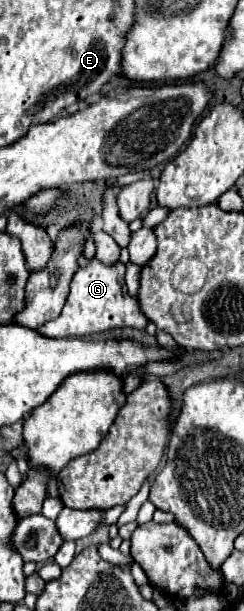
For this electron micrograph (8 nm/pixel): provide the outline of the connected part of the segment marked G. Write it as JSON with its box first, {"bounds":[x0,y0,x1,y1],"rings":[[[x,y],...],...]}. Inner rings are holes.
{"bounds":[38,257,148,337],"rings":[[[80,257],[78,271],[74,273],[70,295],[66,299],[66,305],[58,319],[48,321],[38,327],[38,333],[46,337],[88,337],[92,333],[110,331],[116,327],[134,327],[134,329],[146,329],[148,319],[138,307],[138,301],[134,297],[128,297],[126,285],[124,285],[124,263],[112,263],[102,265],[96,257],[86,259]]]}

